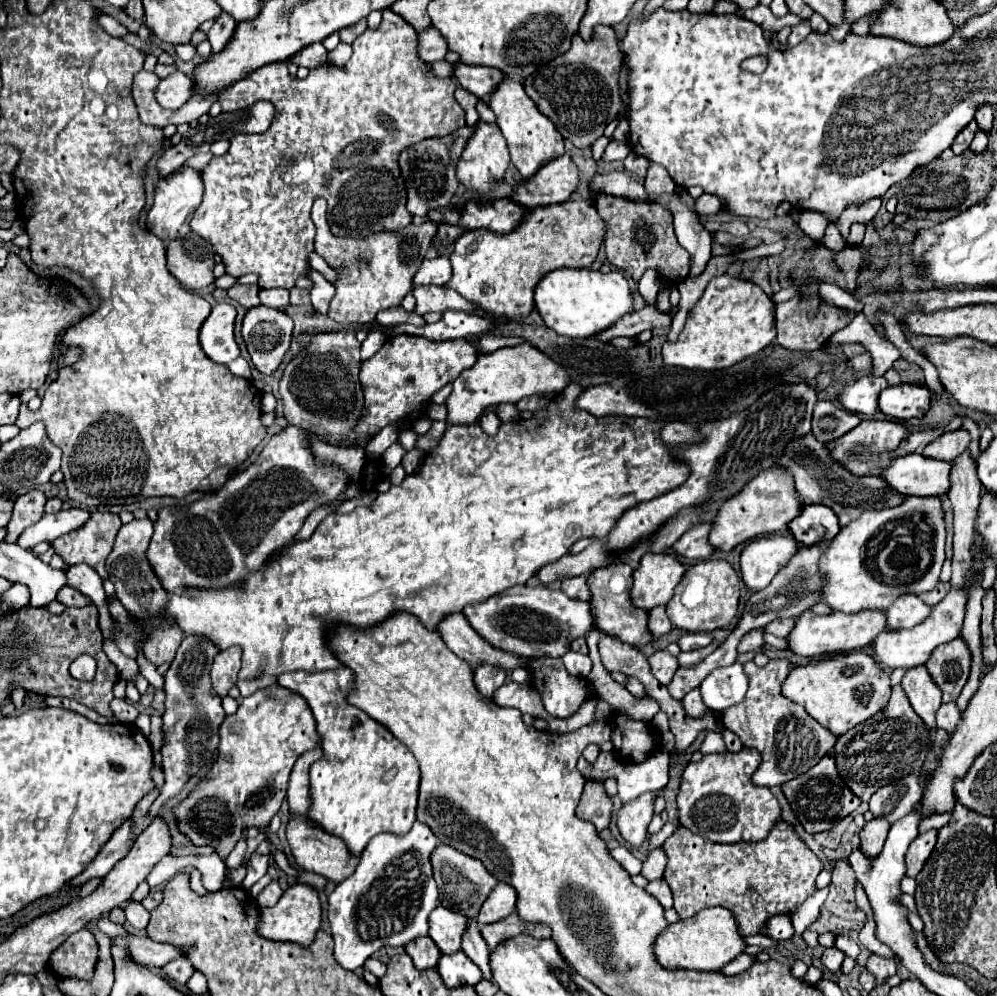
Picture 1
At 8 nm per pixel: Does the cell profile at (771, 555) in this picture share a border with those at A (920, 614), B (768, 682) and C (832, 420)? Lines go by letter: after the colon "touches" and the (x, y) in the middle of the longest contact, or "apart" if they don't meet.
A: apart
B: apart
C: apart

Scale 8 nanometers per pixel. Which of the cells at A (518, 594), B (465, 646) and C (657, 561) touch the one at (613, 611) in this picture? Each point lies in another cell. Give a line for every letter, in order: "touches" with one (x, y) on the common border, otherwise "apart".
A: touches (591, 614)
B: apart
C: touches (636, 606)

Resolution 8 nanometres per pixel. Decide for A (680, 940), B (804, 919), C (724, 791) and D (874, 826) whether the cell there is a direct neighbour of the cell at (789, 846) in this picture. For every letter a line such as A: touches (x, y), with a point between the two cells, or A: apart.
A: touches (724, 909)
B: touches (803, 901)
C: touches (726, 842)
D: apart

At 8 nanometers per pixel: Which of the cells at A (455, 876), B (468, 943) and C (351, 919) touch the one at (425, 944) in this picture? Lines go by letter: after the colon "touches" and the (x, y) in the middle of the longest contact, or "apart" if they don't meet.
A: apart
B: apart
C: touches (415, 938)

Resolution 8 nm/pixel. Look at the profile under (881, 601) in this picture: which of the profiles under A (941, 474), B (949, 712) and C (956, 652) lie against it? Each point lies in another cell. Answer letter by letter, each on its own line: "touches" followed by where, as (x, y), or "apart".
A: touches (922, 495)
B: apart
C: apart

